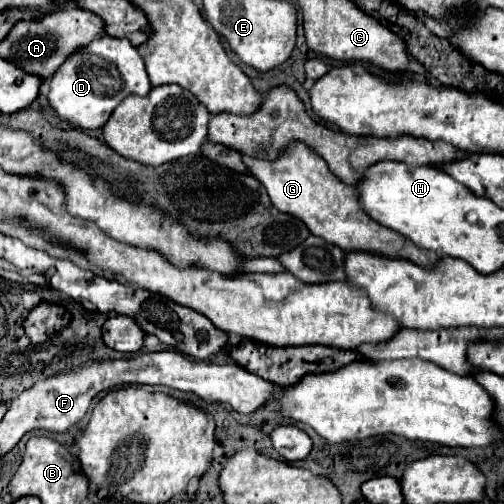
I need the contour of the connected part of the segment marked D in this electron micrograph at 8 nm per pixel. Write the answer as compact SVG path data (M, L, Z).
M108 34L94 38L88 46L72 54L52 76L48 100L50 106L62 116L86 130L102 128L114 108L128 96L138 94L146 96L150 92L150 78L144 68L144 60L138 54L136 46L126 40L110 38Z

